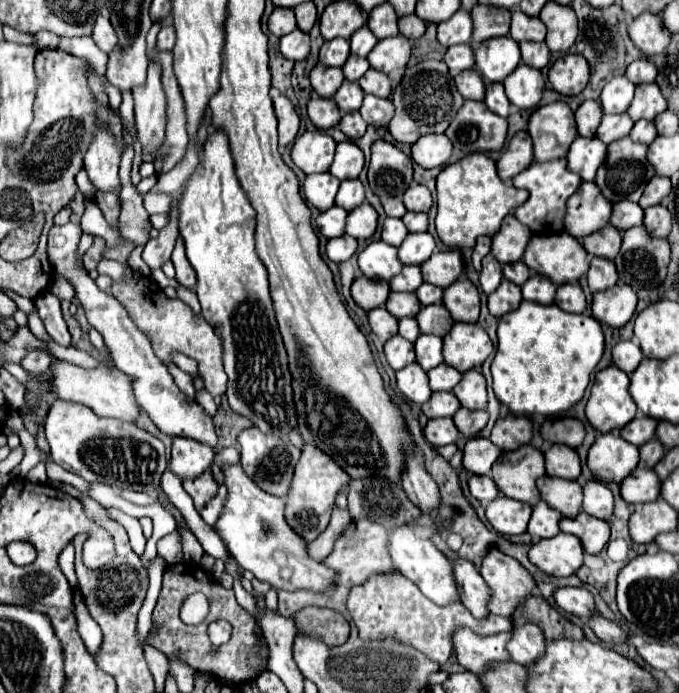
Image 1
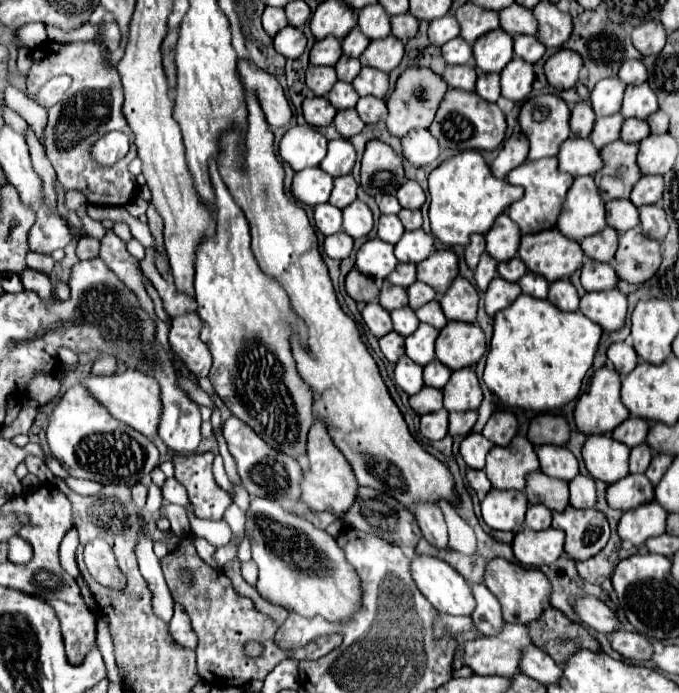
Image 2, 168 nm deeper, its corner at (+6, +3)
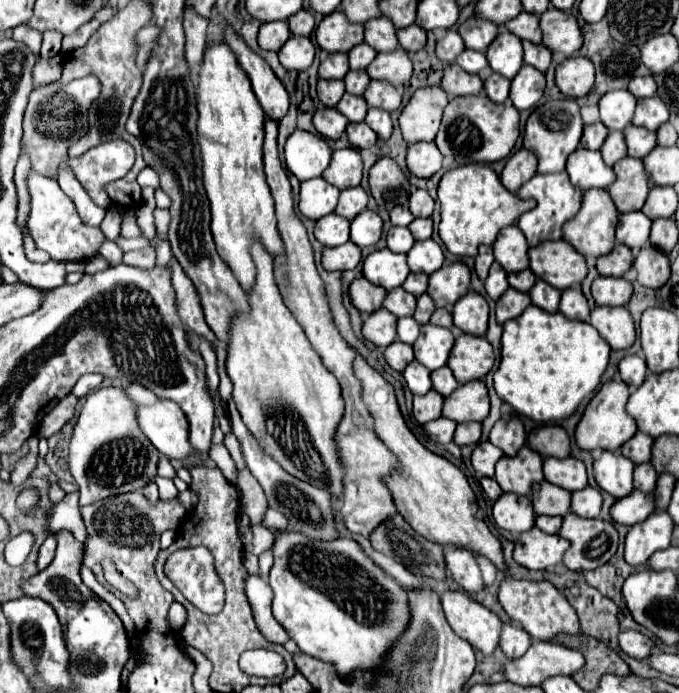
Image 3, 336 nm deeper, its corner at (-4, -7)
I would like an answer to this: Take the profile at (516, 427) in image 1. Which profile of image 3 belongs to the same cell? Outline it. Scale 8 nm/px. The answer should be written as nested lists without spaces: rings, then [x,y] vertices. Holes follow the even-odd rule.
[[[513,416],[511,420],[495,422],[495,426],[489,434],[489,442],[493,446],[501,448],[505,452],[505,456],[515,456],[519,452],[519,448],[525,444],[523,422],[517,416]]]

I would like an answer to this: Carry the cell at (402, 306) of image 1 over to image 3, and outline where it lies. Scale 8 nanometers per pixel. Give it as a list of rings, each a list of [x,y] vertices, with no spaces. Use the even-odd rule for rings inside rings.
[[[395,288],[395,290],[391,290],[387,294],[387,300],[385,300],[383,308],[387,308],[397,318],[413,316],[413,312],[415,312],[415,296],[411,296],[403,288]]]

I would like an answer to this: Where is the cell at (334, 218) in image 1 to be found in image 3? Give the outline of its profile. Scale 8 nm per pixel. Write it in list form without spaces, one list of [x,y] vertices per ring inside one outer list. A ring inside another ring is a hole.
[[[339,214],[323,216],[315,226],[315,238],[323,246],[341,246],[349,242],[349,226],[351,222]]]

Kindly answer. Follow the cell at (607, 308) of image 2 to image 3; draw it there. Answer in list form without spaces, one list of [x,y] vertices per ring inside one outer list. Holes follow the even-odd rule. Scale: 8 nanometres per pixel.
[[[597,306],[589,324],[599,330],[613,350],[629,348],[635,342],[635,322],[625,306]]]

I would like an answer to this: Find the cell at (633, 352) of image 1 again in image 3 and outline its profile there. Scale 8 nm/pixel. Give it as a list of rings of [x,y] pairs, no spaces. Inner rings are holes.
[[[625,356],[621,362],[619,362],[619,376],[621,380],[631,388],[639,388],[645,380],[645,360],[639,358],[639,356]]]

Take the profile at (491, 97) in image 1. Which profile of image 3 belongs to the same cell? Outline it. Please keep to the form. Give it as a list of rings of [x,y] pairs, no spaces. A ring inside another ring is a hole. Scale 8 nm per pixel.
[[[491,74],[485,80],[485,92],[493,102],[503,104],[509,98],[509,80],[499,76],[499,74]]]

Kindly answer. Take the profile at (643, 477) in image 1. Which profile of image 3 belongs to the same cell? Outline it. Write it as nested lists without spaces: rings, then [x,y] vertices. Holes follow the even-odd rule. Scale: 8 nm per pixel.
[[[633,490],[631,494],[619,498],[611,508],[611,518],[619,524],[639,524],[647,520],[649,514],[655,512],[655,498],[653,494],[645,494],[641,490]]]

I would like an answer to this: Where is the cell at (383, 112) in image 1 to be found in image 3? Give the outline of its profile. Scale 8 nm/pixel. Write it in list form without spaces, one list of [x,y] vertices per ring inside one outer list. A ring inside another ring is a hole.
[[[369,108],[365,124],[371,126],[377,132],[377,136],[383,138],[383,140],[387,140],[391,136],[391,132],[393,132],[391,116],[385,110],[381,110],[381,108]]]

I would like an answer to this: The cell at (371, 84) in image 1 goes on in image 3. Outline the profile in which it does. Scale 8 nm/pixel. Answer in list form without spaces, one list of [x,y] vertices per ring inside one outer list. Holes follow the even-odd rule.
[[[371,80],[363,98],[367,100],[369,106],[383,108],[387,112],[393,112],[401,106],[401,92],[397,86],[383,82],[383,80]]]

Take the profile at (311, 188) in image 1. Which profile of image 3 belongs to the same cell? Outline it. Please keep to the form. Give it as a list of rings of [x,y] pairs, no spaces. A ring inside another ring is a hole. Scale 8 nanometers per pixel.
[[[323,178],[301,182],[299,196],[299,212],[311,220],[319,220],[331,214],[339,200],[339,188],[331,186]]]

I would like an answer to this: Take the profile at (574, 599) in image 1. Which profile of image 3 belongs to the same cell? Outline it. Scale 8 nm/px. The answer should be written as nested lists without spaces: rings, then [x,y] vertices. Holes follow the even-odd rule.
[[[621,630],[619,632],[619,646],[623,652],[627,652],[629,656],[639,658],[639,660],[645,660],[653,650],[651,638],[647,638],[645,634],[641,634],[637,630]]]

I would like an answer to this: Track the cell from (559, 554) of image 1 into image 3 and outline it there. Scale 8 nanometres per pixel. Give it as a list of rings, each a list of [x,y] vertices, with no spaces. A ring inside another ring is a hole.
[[[531,528],[531,532],[525,532],[517,538],[513,560],[519,562],[521,566],[529,568],[529,570],[547,570],[549,566],[561,564],[563,554],[567,552],[567,548],[569,548],[569,540],[561,538],[559,534],[545,534],[539,528]]]

